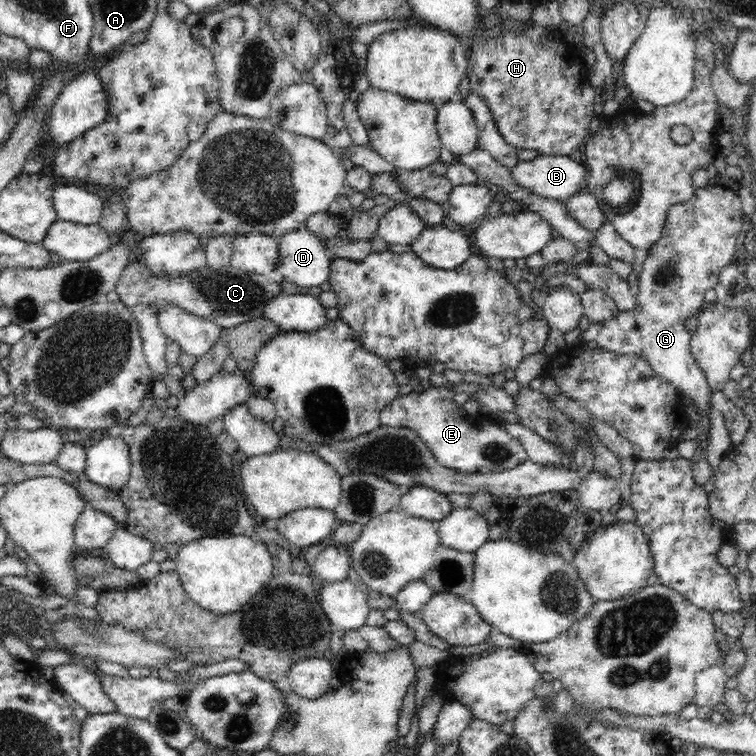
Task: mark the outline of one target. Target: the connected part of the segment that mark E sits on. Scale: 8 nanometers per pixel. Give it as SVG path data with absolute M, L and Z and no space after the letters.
M432 385L422 392L412 391L400 395L382 410L379 419L381 426L408 428L416 432L440 466L466 474L501 472L520 466L528 460L522 443L511 438L502 424L492 424L487 428L482 426L482 418L468 414L454 401L455 392L448 385L438 388Z

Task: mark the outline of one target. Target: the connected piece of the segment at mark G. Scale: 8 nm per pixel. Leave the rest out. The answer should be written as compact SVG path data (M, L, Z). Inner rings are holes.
M708 184L703 186L702 188L695 190L695 195L693 198L688 201L687 203L678 204L676 206L670 206L670 210L667 211L667 218L666 224L664 224L664 230L662 232L662 236L652 244L652 246L648 249L648 254L646 260L643 262L642 269L639 270L638 275L638 291L635 294L636 302L635 302L635 309L624 311L618 313L615 317L609 318L601 323L591 323L588 329L581 331L581 336L579 338L580 343L588 343L590 340L594 340L598 347L603 348L604 350L608 350L610 352L618 353L618 354L635 354L640 358L643 358L650 364L652 370L658 376L666 379L670 384L673 384L676 388L678 388L682 392L683 398L690 398L691 401L694 402L698 412L702 415L705 419L702 422L698 422L699 428L701 428L701 432L699 433L698 442L699 448L707 450L708 447L708 440L709 440L709 419L707 418L707 412L710 409L710 402L711 402L711 394L712 390L710 390L707 378L705 377L704 371L700 368L700 365L694 359L694 355L692 355L692 351L690 351L690 336L691 331L686 329L684 322L686 322L686 318L688 316L692 316L692 314L696 314L696 312L700 312L705 306L706 303L704 302L704 292L706 290L710 290L710 288L716 288L716 284L718 284L718 276L720 276L720 272L725 266L728 266L733 260L736 258L735 254L737 252L737 246L740 243L741 239L747 233L747 222L746 222L746 215L742 209L743 205L741 204L741 199L739 198L739 192L732 191L732 189L728 189L728 187L718 186L715 184Z

